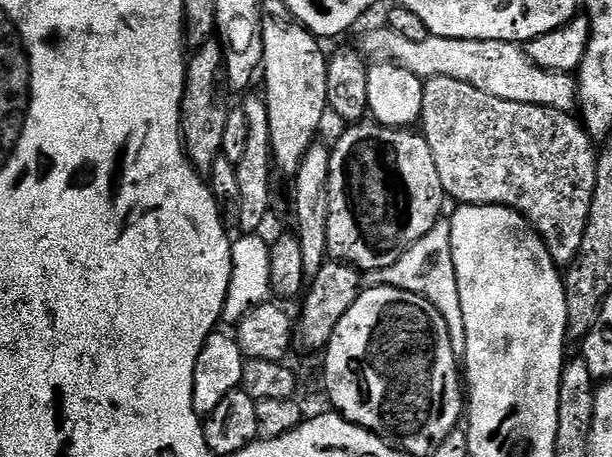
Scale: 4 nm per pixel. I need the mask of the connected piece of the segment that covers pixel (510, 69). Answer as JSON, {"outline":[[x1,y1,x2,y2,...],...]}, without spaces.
{"outline":[[379,26,363,34,360,51,371,61,397,64,424,82,437,76,456,78,456,82,468,82,468,86,492,94,492,98,504,98,504,102,524,102,568,113,579,107,578,81,571,73,536,66,528,58,525,47,508,40,465,40,430,35,424,42,412,42,396,34,396,30]]}

